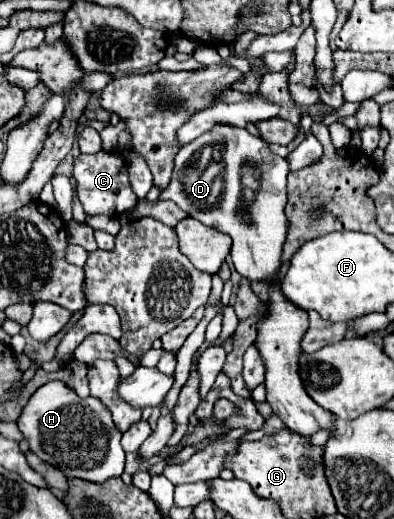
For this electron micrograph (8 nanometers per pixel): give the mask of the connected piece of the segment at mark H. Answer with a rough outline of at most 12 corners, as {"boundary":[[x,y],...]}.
{"boundary":[[42,385],[18,427],[68,479],[124,473],[122,433],[94,397]]}

